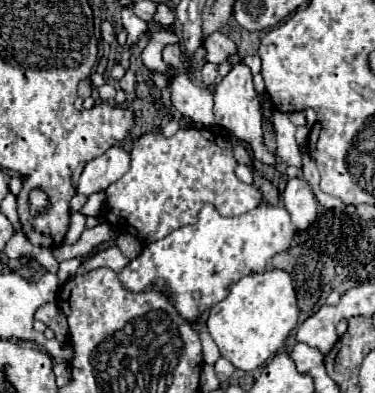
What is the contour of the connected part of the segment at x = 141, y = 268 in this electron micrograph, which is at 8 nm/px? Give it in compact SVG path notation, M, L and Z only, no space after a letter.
M260 203L254 211L248 211L246 215L240 215L234 219L226 219L226 217L218 215L214 205L206 205L200 211L200 217L194 225L184 225L160 241L148 243L142 249L142 253L124 267L124 271L120 273L120 279L122 279L124 287L128 287L130 291L162 291L162 293L166 293L172 299L172 303L176 305L178 313L184 319L194 321L206 307L222 301L228 295L230 287L242 275L248 275L250 271L266 271L268 261L276 253L286 251L290 247L290 239L294 237L294 231L296 229L290 221L288 211L278 205Z

